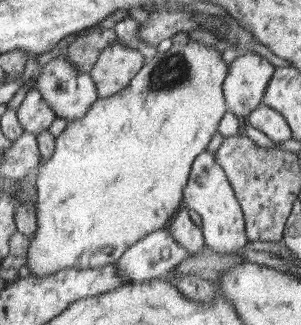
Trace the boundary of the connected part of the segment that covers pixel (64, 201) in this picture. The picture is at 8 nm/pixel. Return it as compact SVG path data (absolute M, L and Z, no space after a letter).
M191 39L186 45L179 45L174 42L167 52L157 52L153 58L145 61L145 66L133 77L127 88L120 90L113 96L104 99L98 98L89 112L85 113L83 117L69 122L57 136L56 148L53 150L52 157L40 162L37 166L39 174L37 174L34 188L37 196L36 207L34 208L36 230L33 233L33 239L30 240L29 249L27 249L27 268L31 272L31 277L43 279L49 277L50 274L59 272L59 270L69 270L71 268L85 270L114 264L130 246L145 238L147 234L163 228L171 220L175 210L181 206L181 198L184 196L184 194L181 194L181 190L186 188L185 184L188 184L187 178L191 177L193 162L205 150L205 146L209 144L215 130L220 128L220 122L223 119L221 116L225 116L225 112L227 112L225 98L223 98L223 82L229 74L230 63L227 64L222 59L221 48L223 47L220 43L216 46L205 46L205 42L197 42Z

